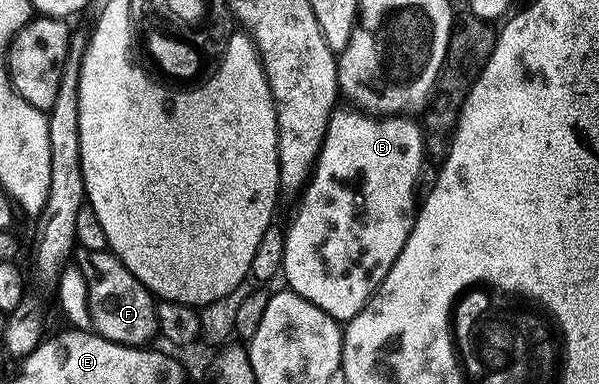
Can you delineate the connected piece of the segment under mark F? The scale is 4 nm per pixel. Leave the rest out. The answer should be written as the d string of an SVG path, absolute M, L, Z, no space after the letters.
M77 247L74 252L74 267L86 278L86 290L88 291L88 309L92 319L92 328L96 335L106 338L110 342L119 344L131 344L133 346L144 346L153 335L157 335L156 306L154 299L148 288L133 274L119 258L110 250L95 252Z

